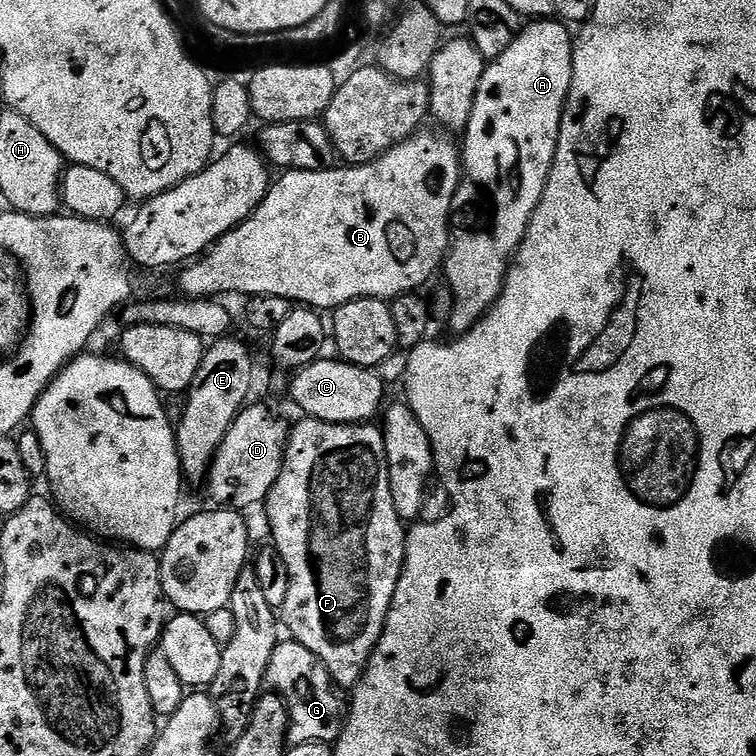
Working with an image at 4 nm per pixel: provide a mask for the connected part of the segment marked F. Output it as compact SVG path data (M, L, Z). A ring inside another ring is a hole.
M300 418L297 424L291 425L288 433L288 445L284 451L284 465L278 474L278 482L270 490L266 501L268 508L268 524L272 527L271 543L282 554L282 562L286 562L286 570L290 574L290 590L286 590L286 602L282 609L282 624L288 627L287 635L306 646L323 662L337 689L355 689L368 669L368 659L372 656L380 635L384 632L384 623L390 610L390 602L394 598L394 590L398 586L398 578L404 569L404 541L406 524L401 520L398 510L394 510L394 494L390 490L390 474L386 462L383 431L375 423L363 424L331 424L311 418Z

